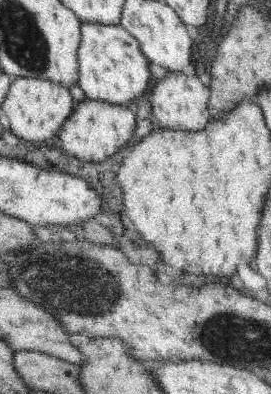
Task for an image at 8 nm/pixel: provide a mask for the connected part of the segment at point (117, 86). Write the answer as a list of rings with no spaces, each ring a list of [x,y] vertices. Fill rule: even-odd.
[[[81,22],[81,43],[77,49],[80,79],[77,85],[83,89],[85,97],[122,105],[140,97],[150,87],[151,70],[148,69],[148,58],[140,53],[140,48],[137,38],[120,24]]]

